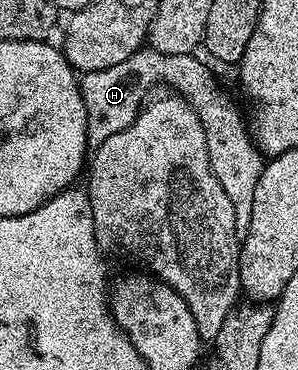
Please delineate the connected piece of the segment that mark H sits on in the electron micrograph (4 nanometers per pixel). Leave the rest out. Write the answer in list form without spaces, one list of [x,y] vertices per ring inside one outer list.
[[[143,49],[132,53],[128,61],[112,65],[112,69],[87,71],[81,76],[80,86],[84,97],[84,109],[88,113],[88,137],[86,146],[96,149],[112,133],[120,133],[132,125],[138,112],[144,106],[142,94],[150,91],[158,83],[158,75],[167,83],[171,92],[177,93],[190,104],[190,108],[200,117],[204,125],[204,137],[208,141],[208,157],[216,181],[224,185],[228,201],[232,201],[232,213],[236,213],[236,230],[244,233],[252,221],[252,197],[256,197],[256,181],[264,166],[264,156],[254,143],[247,120],[224,92],[218,88],[214,75],[197,59],[197,54],[170,56],[153,49]]]

